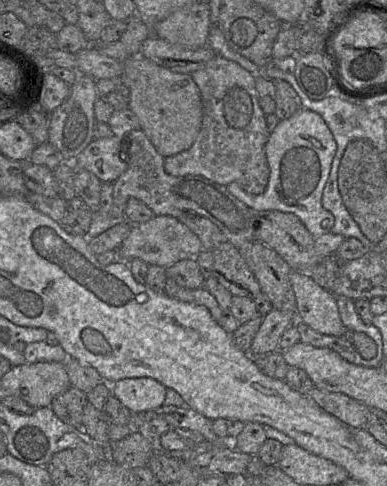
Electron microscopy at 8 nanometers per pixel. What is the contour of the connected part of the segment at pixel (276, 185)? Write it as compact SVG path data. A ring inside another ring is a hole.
M300 108L288 119L279 120L266 143L270 174L265 192L261 195L247 194L235 182L226 188L253 211L291 213L301 220L314 237L329 234L335 218L322 206L321 200L336 149L334 137L323 118L316 112Z

